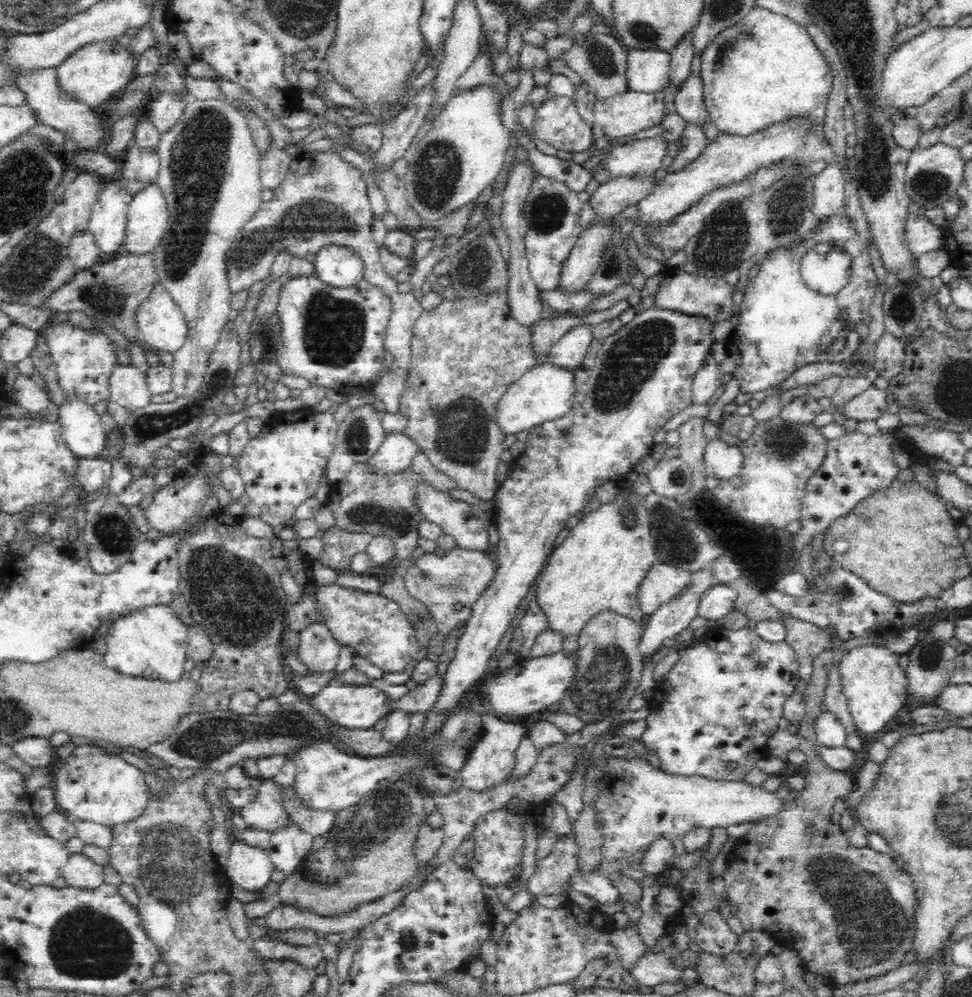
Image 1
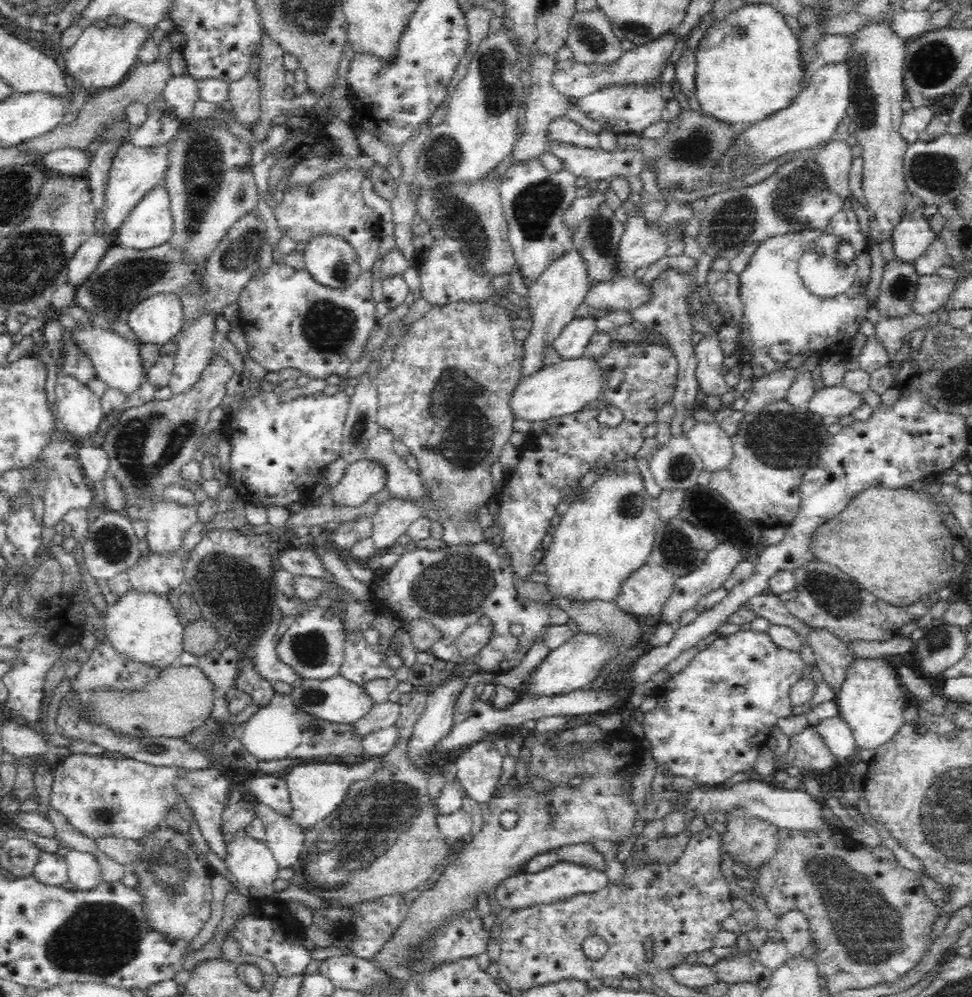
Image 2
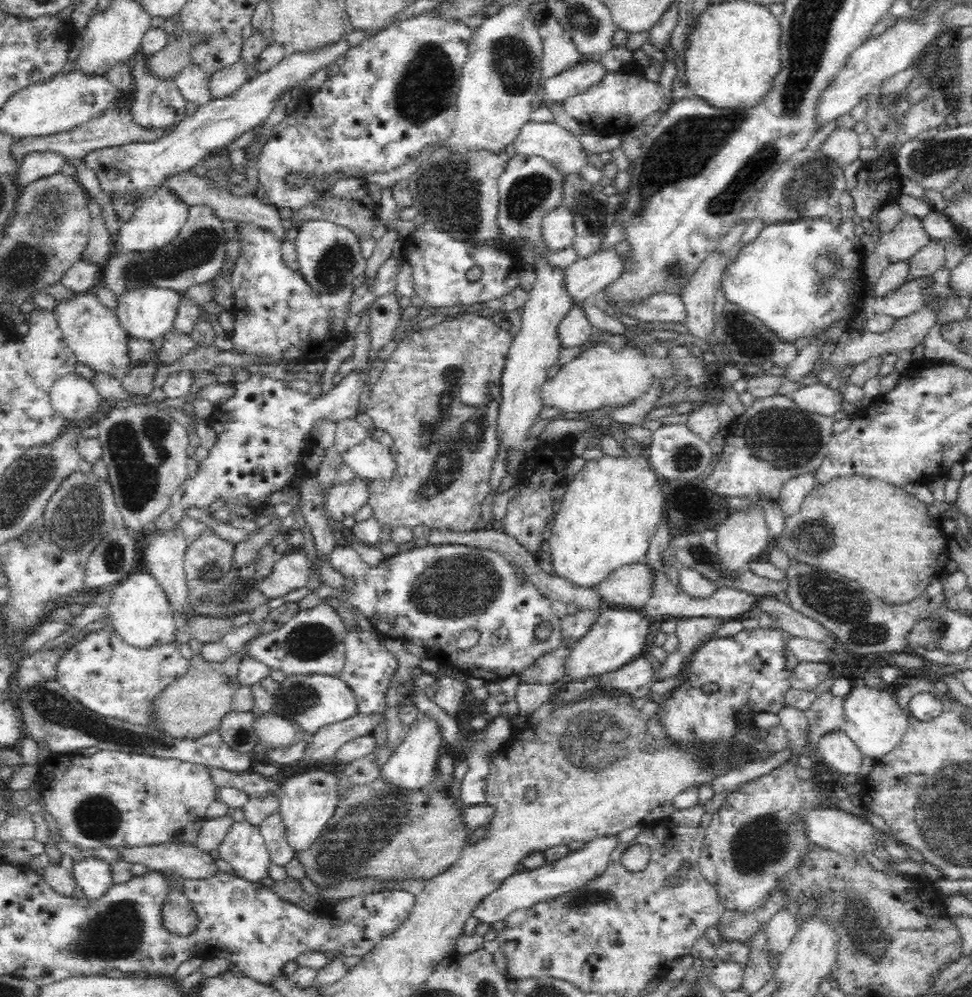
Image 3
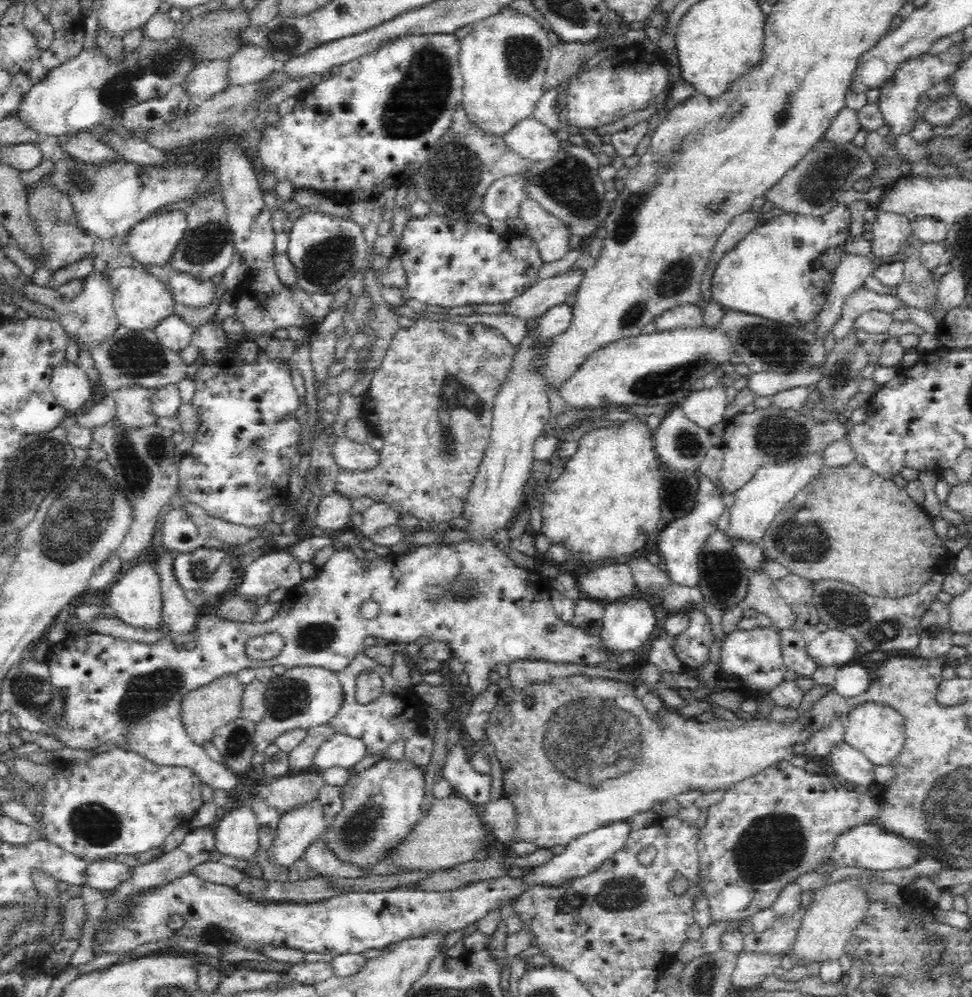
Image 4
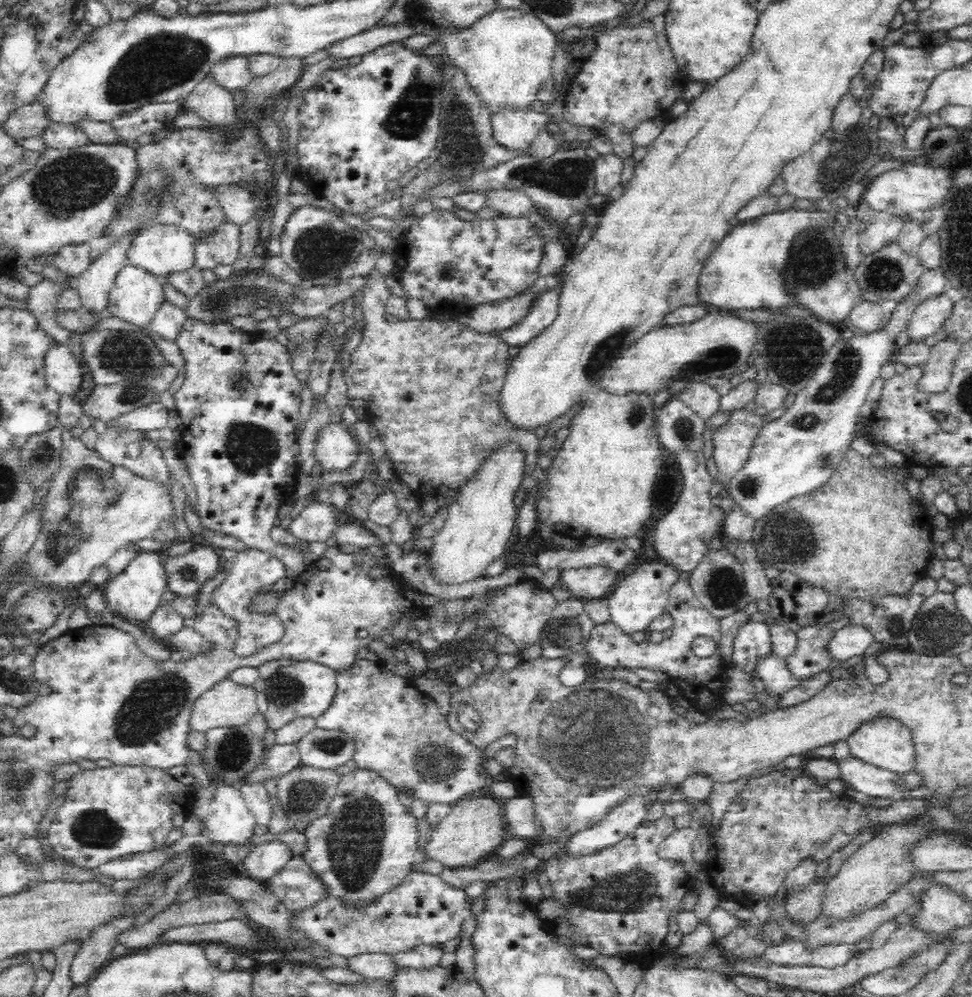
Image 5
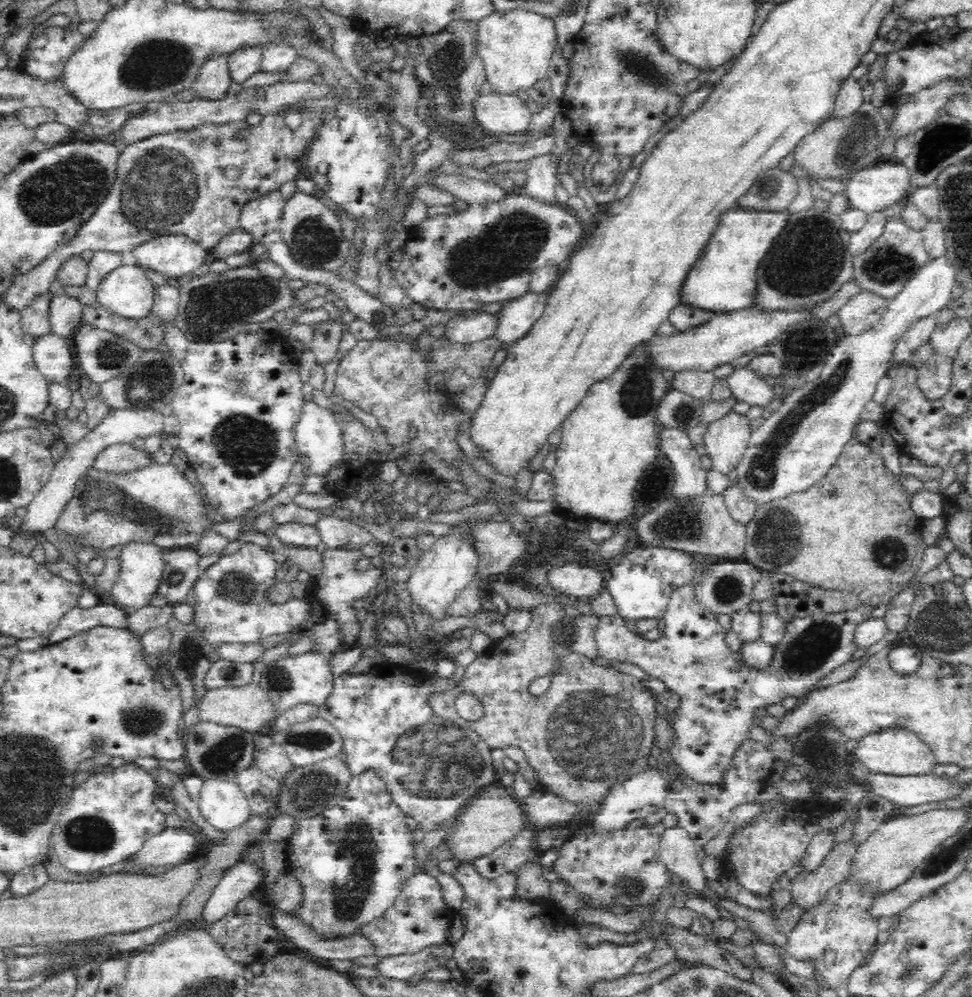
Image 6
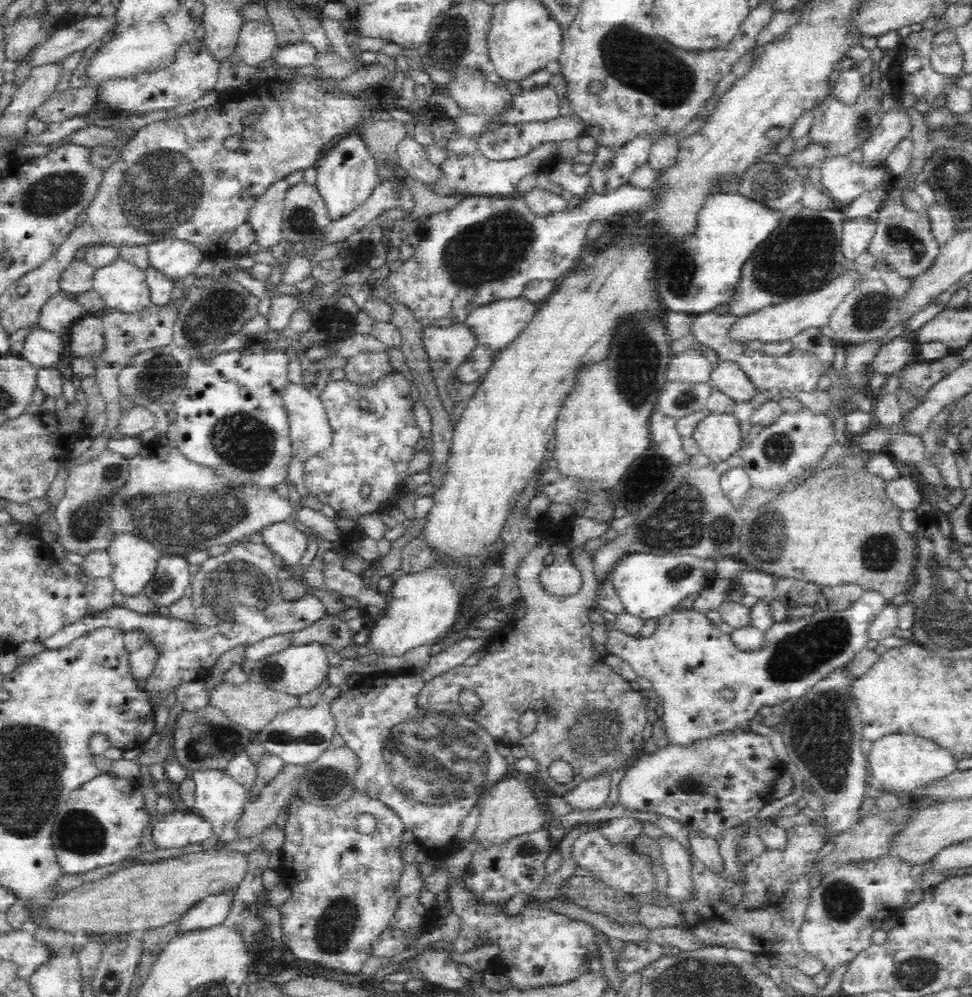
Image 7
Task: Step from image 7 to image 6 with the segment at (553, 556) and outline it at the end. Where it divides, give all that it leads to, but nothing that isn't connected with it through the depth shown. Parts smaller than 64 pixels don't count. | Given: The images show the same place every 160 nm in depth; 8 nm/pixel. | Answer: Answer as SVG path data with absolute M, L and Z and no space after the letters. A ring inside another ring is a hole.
M592 561L583 565L570 562L563 566L552 566L547 569L547 573L547 582L556 595L564 594L589 601L602 588L603 578L601 573L592 567Z

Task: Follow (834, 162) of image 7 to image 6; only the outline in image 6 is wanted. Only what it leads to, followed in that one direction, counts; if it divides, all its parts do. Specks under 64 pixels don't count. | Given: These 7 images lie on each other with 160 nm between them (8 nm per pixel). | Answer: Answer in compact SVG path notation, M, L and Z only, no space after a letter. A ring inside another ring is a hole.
M898 163L867 165L854 169L841 180L844 182L841 193L846 196L849 206L872 212L902 198L908 173L906 167Z

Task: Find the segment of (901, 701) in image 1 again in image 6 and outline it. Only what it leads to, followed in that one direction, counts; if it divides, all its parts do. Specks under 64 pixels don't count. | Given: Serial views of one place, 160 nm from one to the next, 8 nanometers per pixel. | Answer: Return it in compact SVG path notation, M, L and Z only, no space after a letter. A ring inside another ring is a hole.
M888 729L860 739L854 749L854 756L860 763L871 769L873 774L898 777L910 774L930 774L940 760L929 744L926 744L915 732L904 729Z

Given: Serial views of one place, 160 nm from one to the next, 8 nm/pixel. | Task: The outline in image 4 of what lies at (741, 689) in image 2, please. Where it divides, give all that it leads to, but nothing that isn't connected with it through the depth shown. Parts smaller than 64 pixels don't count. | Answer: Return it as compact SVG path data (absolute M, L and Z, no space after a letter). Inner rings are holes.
M773 624L766 627L756 626L756 628L748 628L748 630L736 629L724 639L721 656L723 668L730 674L738 676L746 684L746 689L750 690L752 697L757 696L758 689L772 687L772 684L778 682L787 670L780 654L778 633Z

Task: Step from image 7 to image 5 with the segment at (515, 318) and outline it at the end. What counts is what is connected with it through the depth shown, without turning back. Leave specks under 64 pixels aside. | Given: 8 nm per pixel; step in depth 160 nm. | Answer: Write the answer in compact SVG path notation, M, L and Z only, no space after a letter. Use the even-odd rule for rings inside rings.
M556 289L536 294L531 299L524 317L510 327L504 328L498 335L511 347L525 344L553 322L558 298Z

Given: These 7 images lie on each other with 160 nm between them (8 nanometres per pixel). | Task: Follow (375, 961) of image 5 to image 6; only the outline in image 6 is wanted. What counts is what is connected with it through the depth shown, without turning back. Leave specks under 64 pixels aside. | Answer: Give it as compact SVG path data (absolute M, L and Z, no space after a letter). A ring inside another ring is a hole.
M442 940L426 944L418 952L384 957L377 968L386 977L408 981L413 976L420 976L436 968L451 968L454 965L451 956L452 943Z

